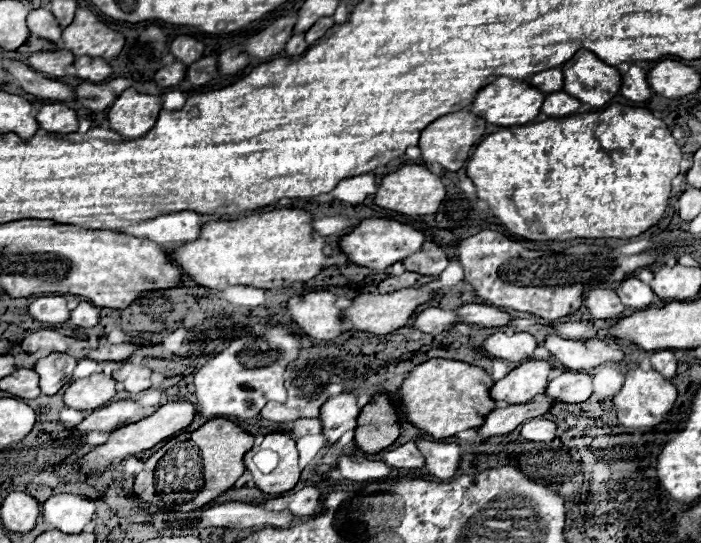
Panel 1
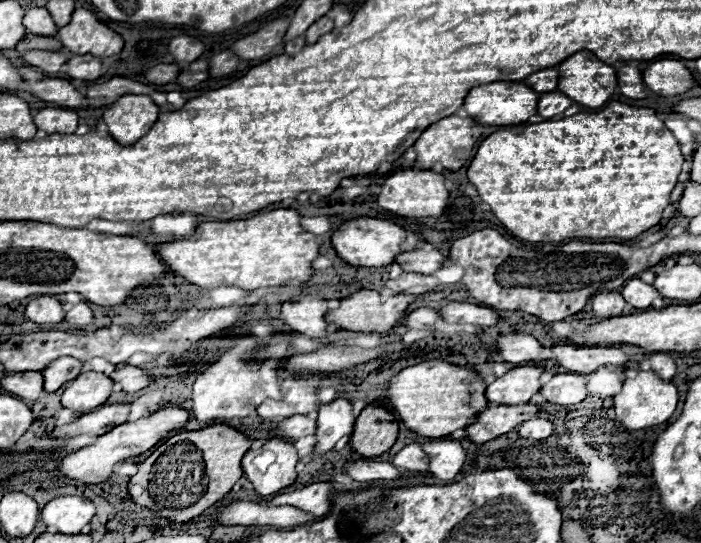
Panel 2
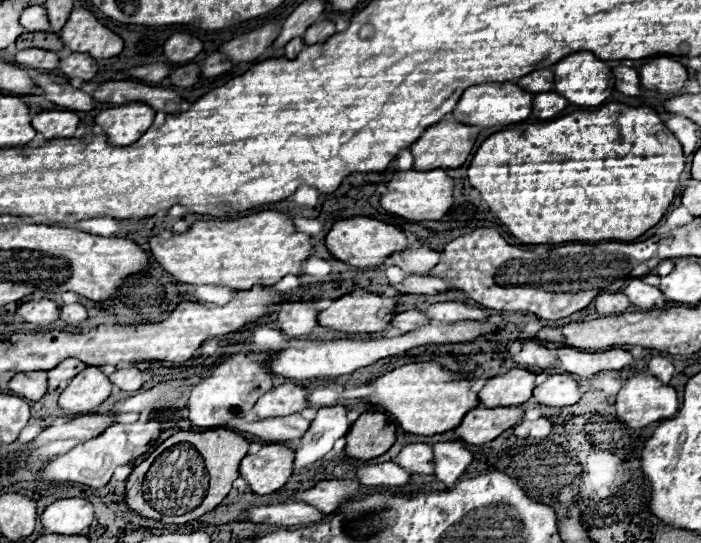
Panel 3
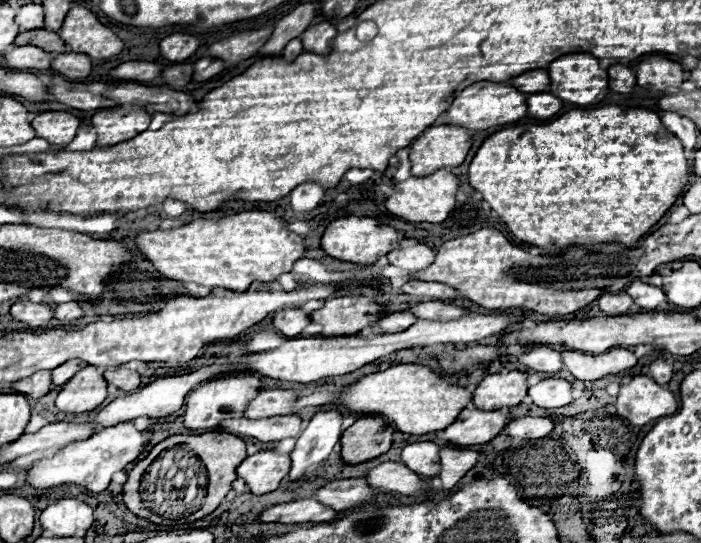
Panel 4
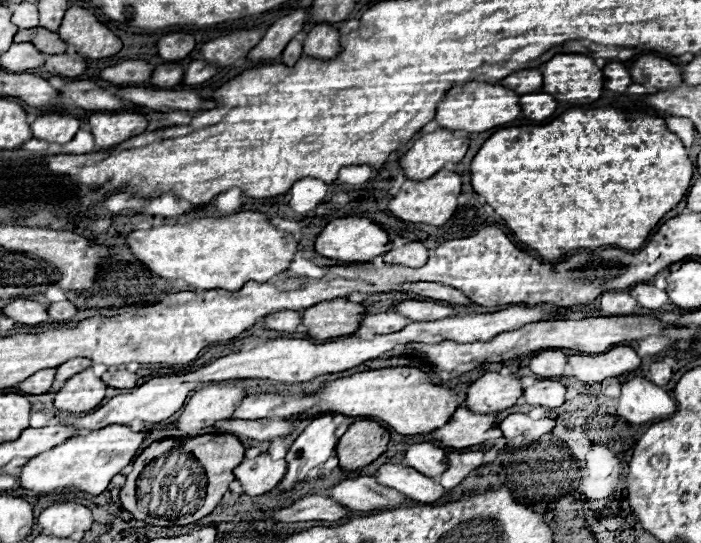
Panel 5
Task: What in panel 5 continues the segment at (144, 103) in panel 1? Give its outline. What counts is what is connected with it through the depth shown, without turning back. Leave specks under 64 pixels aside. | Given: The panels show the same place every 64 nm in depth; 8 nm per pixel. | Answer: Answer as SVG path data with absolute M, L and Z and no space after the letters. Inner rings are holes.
M114 112L90 116L90 130L98 148L112 148L120 142L146 132L148 120L136 112Z

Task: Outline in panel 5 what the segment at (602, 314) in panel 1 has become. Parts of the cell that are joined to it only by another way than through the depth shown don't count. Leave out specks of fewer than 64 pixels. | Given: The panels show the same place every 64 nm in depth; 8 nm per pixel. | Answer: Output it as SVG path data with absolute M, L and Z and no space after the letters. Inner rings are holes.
M606 292L600 296L600 310L606 316L628 316L634 308L636 302L628 292Z

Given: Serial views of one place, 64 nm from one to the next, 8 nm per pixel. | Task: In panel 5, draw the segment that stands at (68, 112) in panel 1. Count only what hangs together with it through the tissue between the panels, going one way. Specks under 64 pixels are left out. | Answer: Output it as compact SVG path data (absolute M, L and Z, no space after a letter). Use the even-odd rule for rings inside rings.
M40 116L30 124L34 138L50 144L70 142L76 136L78 126L80 122L70 116Z

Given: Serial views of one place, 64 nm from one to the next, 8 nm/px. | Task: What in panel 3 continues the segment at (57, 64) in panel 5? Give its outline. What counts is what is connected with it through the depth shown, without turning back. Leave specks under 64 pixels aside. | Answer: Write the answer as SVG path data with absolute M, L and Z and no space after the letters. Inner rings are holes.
M72 52L70 56L60 58L58 68L68 76L68 78L82 78L82 80L90 80L96 74L96 60L90 54L80 54L80 52Z

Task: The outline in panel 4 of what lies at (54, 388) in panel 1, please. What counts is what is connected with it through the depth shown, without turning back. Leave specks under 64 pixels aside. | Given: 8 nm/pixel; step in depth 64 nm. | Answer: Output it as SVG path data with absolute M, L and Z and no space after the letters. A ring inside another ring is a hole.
M70 360L70 362L64 362L62 366L58 366L54 372L52 372L52 384L54 386L60 386L60 384L66 384L78 370L86 368L88 362L78 362L78 360Z

